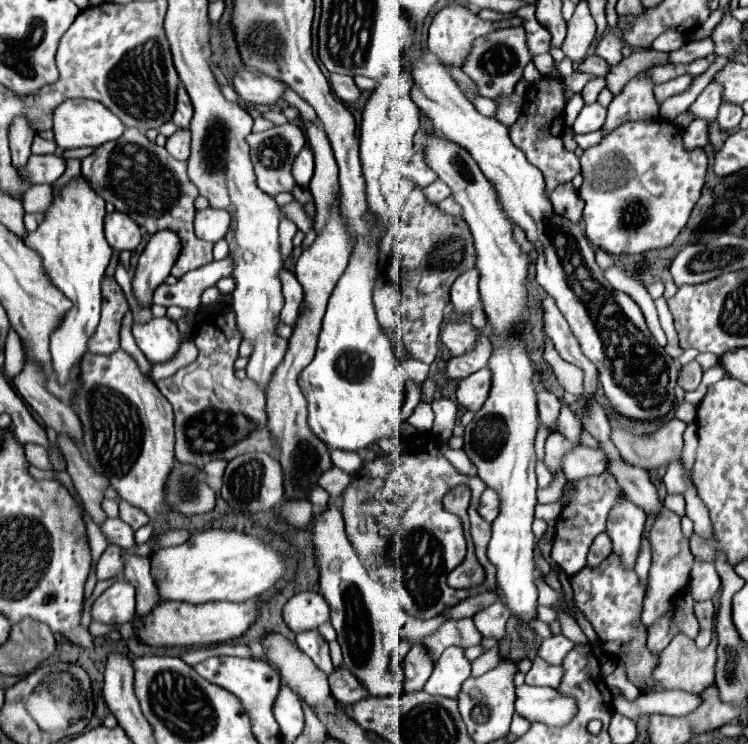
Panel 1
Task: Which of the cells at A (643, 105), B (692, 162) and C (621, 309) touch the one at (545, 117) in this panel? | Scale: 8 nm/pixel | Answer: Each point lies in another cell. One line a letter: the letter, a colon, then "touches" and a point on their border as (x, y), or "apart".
A: apart
B: touches (580, 164)
C: touches (528, 161)

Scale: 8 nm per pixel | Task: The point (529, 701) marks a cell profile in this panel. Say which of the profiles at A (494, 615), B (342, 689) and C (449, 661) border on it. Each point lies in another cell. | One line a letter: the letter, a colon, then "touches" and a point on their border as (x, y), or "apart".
A: apart
B: apart
C: apart

